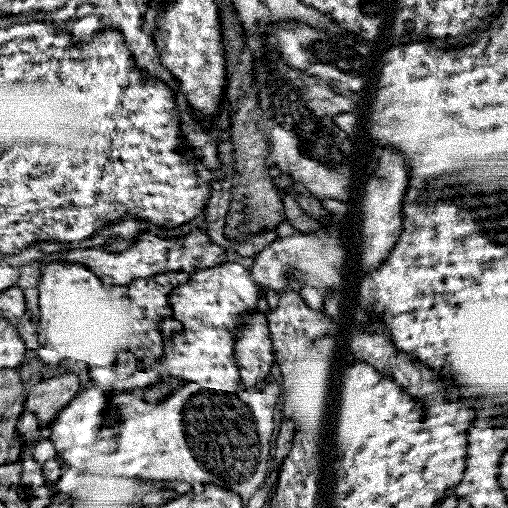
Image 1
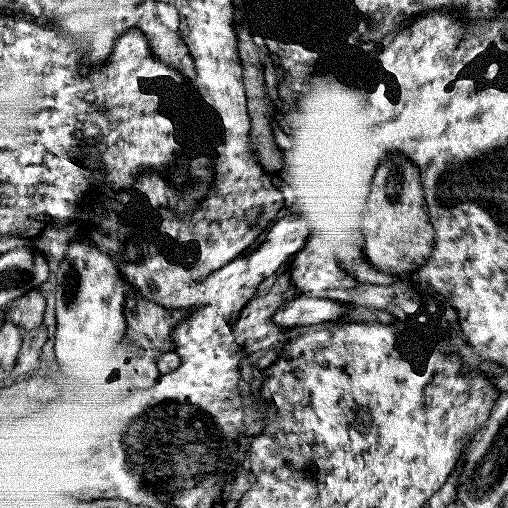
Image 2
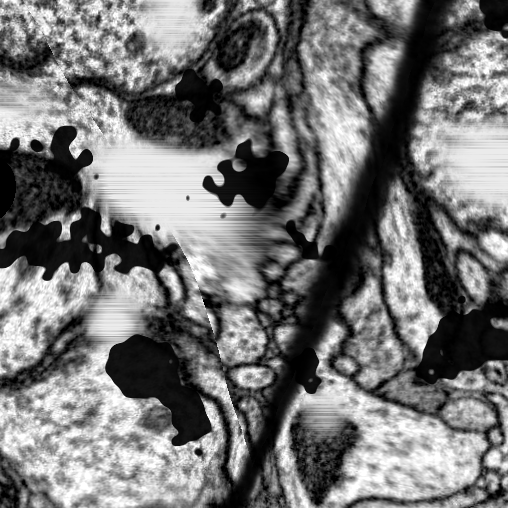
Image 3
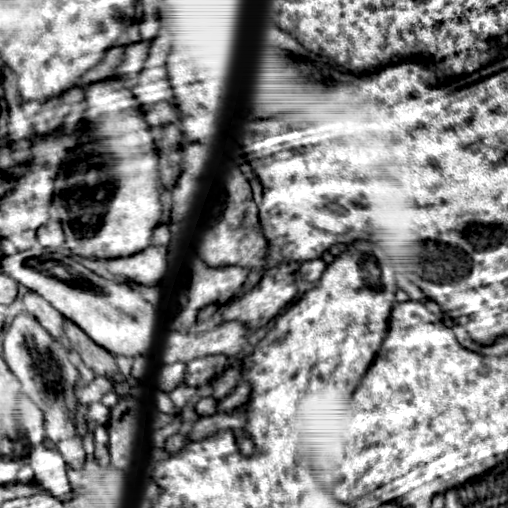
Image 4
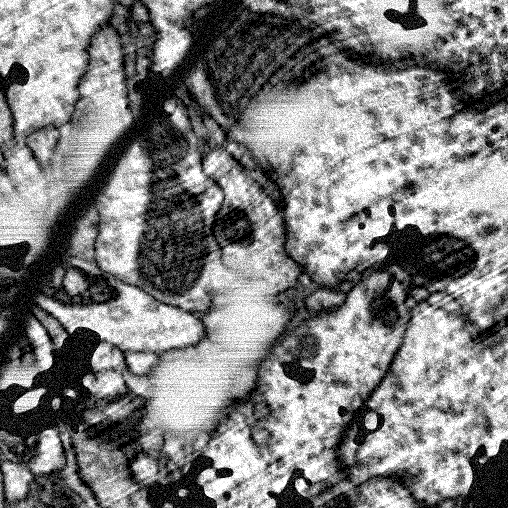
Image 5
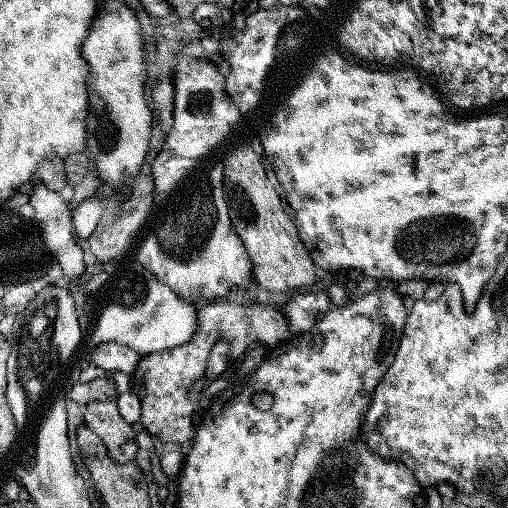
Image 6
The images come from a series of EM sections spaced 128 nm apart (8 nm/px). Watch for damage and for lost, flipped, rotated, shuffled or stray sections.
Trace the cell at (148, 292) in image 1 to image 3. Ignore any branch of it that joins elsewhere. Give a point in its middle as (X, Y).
(372, 347)

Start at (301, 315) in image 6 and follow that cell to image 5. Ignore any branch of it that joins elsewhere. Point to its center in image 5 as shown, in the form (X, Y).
(323, 300)

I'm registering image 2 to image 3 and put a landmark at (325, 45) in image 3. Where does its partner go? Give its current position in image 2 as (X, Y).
(200, 3)

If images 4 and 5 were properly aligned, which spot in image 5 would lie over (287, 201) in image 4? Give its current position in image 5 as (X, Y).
(304, 213)

